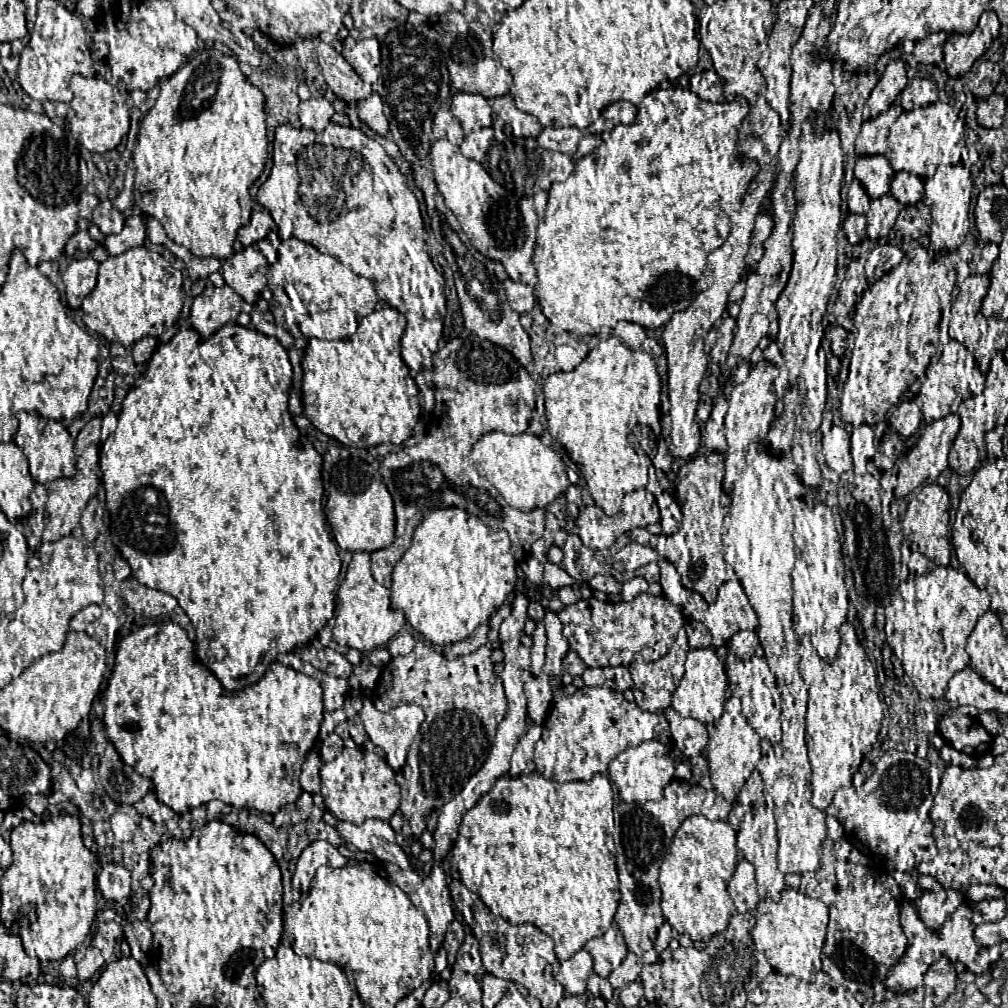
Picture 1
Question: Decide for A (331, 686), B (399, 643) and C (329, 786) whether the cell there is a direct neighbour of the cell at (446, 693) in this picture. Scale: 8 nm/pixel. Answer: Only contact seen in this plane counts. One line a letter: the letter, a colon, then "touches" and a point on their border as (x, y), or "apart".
A: apart
B: touches (407, 653)
C: touches (399, 798)

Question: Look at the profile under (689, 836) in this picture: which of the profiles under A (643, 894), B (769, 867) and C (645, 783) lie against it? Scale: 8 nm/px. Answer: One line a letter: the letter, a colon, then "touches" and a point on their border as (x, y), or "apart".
A: touches (667, 851)
B: touches (735, 843)
C: apart

